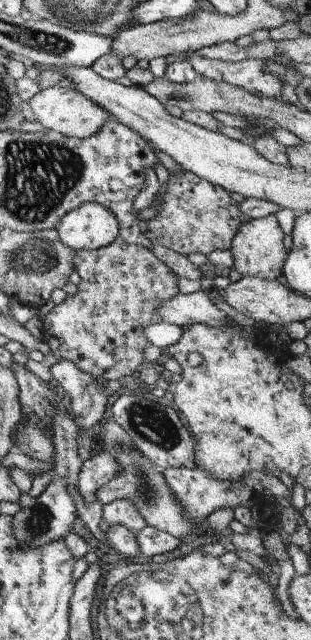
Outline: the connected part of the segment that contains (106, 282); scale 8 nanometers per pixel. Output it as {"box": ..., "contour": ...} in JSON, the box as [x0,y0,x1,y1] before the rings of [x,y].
{"box":[41,236,177,381],"contour":[[[117,236],[107,246],[93,250],[78,250],[73,255],[75,272],[82,278],[74,295],[67,295],[62,303],[54,305],[41,317],[42,338],[52,355],[69,359],[77,372],[89,373],[105,380],[121,381],[145,365],[143,348],[150,342],[143,329],[158,323],[156,311],[160,304],[173,298],[177,293],[177,276],[171,272],[149,249],[141,245],[128,244]]]}

